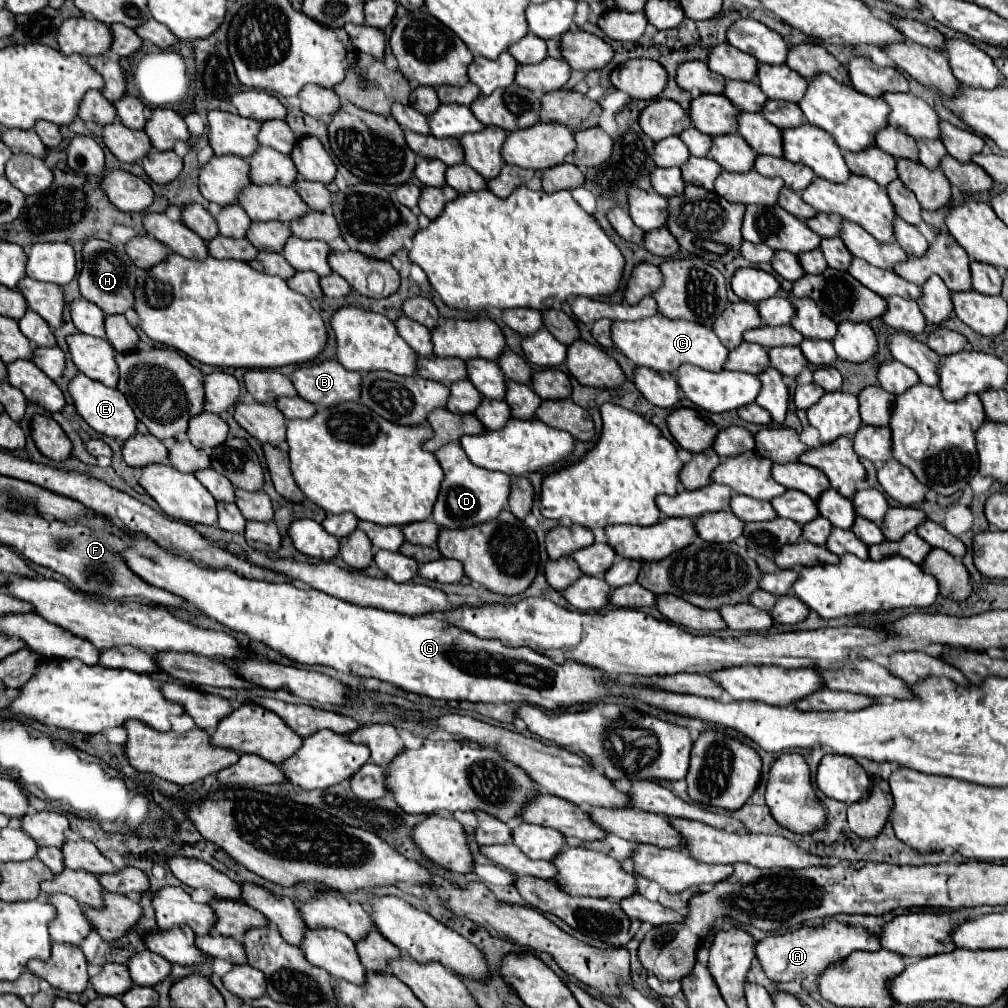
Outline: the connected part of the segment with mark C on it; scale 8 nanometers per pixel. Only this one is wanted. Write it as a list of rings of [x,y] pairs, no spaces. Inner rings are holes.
[[[662,314],[652,316],[650,320],[638,322],[614,322],[612,324],[612,340],[620,352],[626,354],[636,366],[646,366],[656,372],[674,374],[682,364],[694,364],[704,370],[718,372],[724,368],[728,358],[728,350],[722,346],[712,328],[706,328],[688,320],[668,320]]]

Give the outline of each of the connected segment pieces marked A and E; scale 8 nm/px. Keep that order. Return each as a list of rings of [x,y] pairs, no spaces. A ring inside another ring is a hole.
[[[832,920],[822,926],[800,928],[784,936],[766,936],[756,944],[756,958],[772,982],[790,982],[816,976],[822,968],[826,968],[826,964],[842,960],[854,950],[878,950],[878,940],[860,926],[846,926]]]
[[[78,374],[70,386],[68,386],[70,394],[72,394],[72,400],[74,400],[74,406],[78,410],[78,414],[90,424],[90,428],[94,428],[96,432],[100,434],[106,434],[110,438],[116,438],[120,442],[128,440],[130,436],[136,434],[136,416],[132,412],[132,408],[128,406],[126,398],[122,396],[122,392],[118,392],[116,388],[108,388],[104,386],[102,382],[96,382],[84,374]]]

